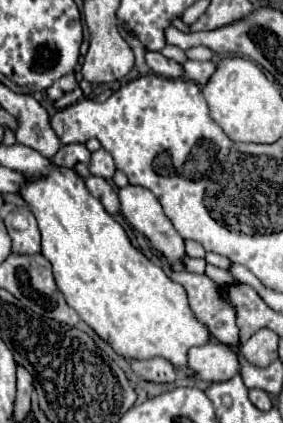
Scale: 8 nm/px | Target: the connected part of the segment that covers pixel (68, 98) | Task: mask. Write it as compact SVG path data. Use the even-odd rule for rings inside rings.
M77 87L74 91L65 94L59 100L54 101L54 105L58 109L65 108L75 102L77 102L80 97L82 97L83 91Z

